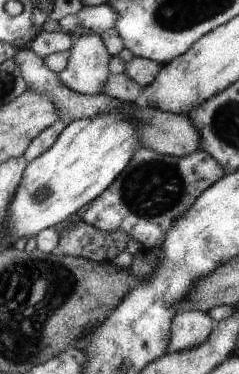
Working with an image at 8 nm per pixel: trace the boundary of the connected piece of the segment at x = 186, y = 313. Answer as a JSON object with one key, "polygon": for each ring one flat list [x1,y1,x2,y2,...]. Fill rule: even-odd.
{"polygon":[[181,310,172,322,170,345,166,353,179,353,200,346,211,336,215,327,216,322,207,311]]}

